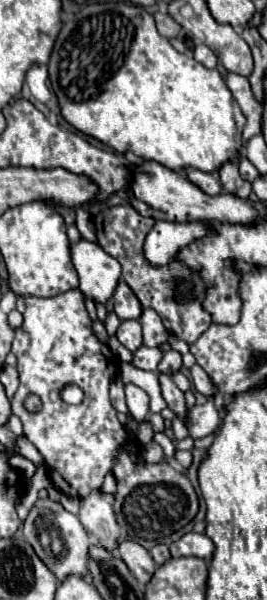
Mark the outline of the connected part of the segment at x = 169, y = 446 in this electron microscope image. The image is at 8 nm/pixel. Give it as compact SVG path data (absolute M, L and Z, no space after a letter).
M155 433L155 437L153 437L161 447L163 447L163 451L165 451L165 457L169 459L169 461L173 461L173 451L175 451L175 445L173 445L173 441L165 435L165 433Z

